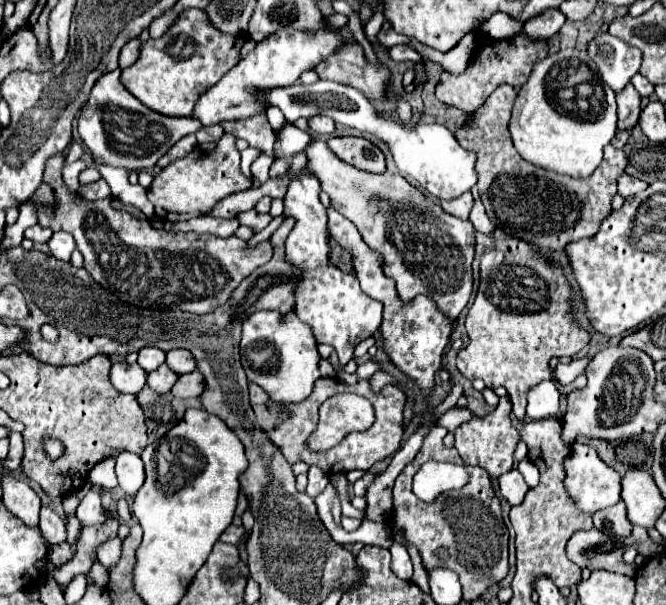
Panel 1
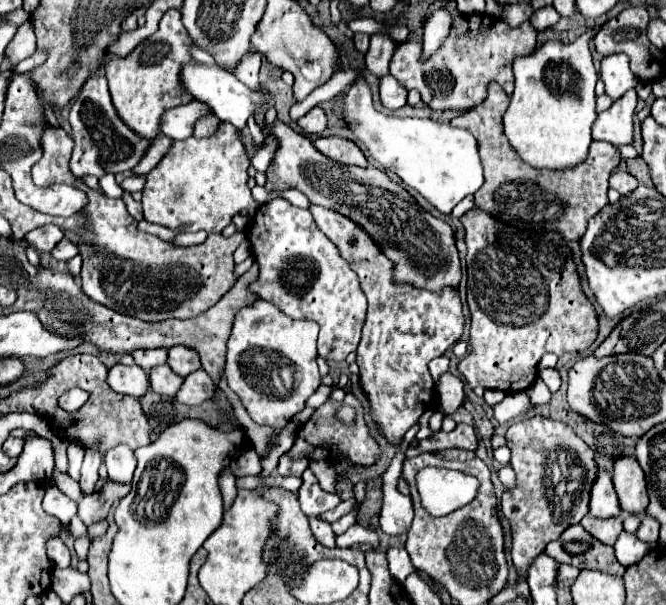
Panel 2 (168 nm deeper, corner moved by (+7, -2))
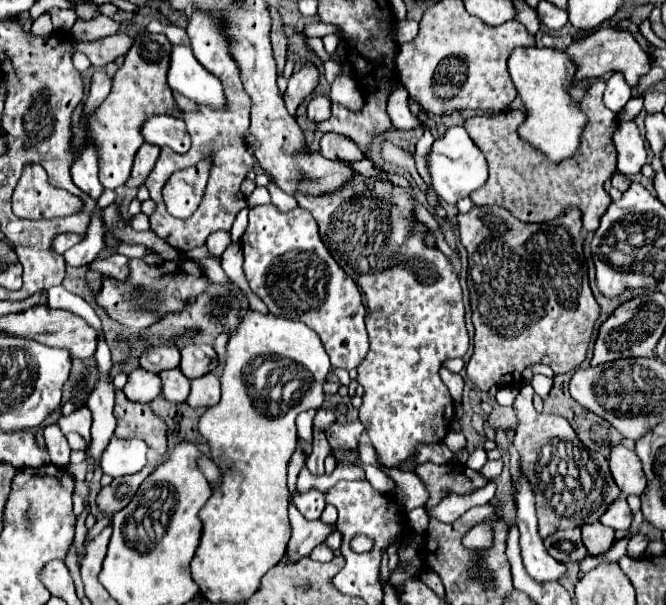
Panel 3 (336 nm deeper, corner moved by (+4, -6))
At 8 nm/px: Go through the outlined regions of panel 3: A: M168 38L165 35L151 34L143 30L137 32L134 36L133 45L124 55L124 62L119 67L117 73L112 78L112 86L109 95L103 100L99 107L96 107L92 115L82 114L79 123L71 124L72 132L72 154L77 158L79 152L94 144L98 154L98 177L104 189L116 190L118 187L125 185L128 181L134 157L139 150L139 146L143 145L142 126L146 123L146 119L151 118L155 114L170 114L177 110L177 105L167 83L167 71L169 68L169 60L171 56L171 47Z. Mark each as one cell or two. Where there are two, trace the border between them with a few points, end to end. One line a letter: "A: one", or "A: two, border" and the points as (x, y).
A: one

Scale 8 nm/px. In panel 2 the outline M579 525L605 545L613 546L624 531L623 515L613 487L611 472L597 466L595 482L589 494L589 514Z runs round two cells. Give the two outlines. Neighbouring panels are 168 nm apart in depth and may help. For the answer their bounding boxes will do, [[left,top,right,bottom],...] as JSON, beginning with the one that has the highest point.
[[589,466,622,519],[579,514,624,546]]

